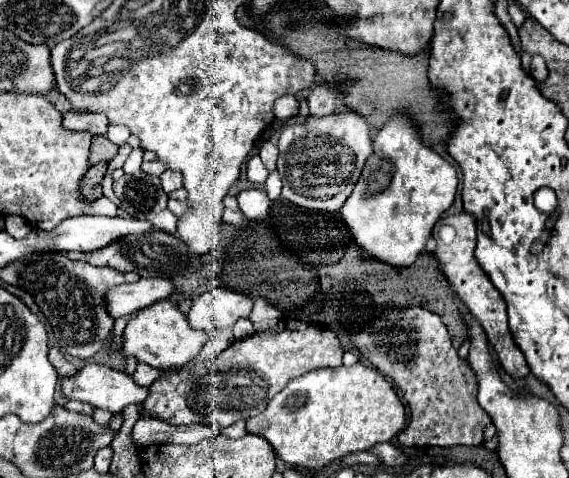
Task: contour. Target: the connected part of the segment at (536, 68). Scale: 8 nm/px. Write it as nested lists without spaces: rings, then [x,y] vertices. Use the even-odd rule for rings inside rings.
[[[534,56],[532,58],[530,72],[532,72],[534,80],[538,80],[538,82],[544,82],[548,78],[548,70],[546,70],[546,64],[544,64],[544,58],[542,56]]]

